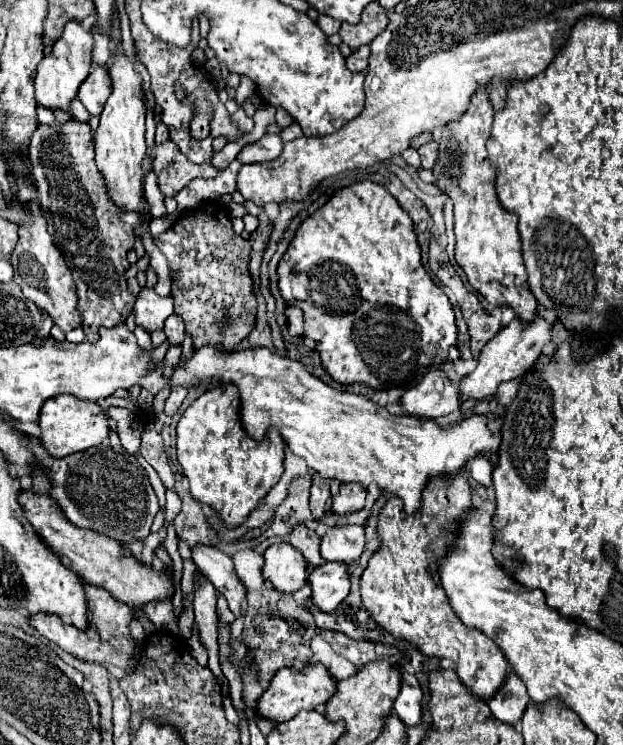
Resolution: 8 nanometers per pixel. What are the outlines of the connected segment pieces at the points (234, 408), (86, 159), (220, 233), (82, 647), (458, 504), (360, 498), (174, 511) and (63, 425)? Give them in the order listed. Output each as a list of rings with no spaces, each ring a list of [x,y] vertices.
[[[222,383],[204,391],[178,421],[176,453],[184,475],[190,481],[190,493],[196,501],[210,505],[226,527],[238,527],[258,501],[280,481],[284,473],[282,437],[274,427],[266,439],[256,441],[246,435],[240,421],[240,395],[234,383]]]
[[[76,119],[56,125],[38,123],[28,151],[48,231],[74,275],[78,311],[84,317],[82,329],[86,339],[94,341],[100,327],[116,327],[132,313],[136,299],[128,293],[124,279],[130,267],[126,255],[134,247],[132,227],[120,221],[122,209],[110,203],[106,195],[102,173],[98,173],[94,163],[92,129],[88,123]]]
[[[208,203],[196,211],[182,213],[172,229],[154,239],[170,265],[174,313],[182,317],[194,349],[220,345],[232,351],[250,335],[256,323],[254,281],[248,271],[250,241],[234,233],[222,203]]]
[[[82,581],[82,585],[86,587],[86,603],[88,603],[86,617],[90,619],[90,627],[86,627],[86,631],[78,631],[78,627],[70,627],[70,625],[62,623],[62,619],[58,619],[58,615],[44,615],[44,613],[30,617],[30,627],[34,627],[42,637],[56,643],[64,651],[76,655],[82,661],[110,663],[110,665],[118,665],[118,667],[136,667],[140,655],[132,657],[132,649],[136,649],[136,647],[130,641],[130,629],[128,629],[128,623],[132,621],[132,609],[124,603],[118,603],[102,587],[94,587],[84,581]]]
[[[466,471],[452,479],[430,481],[422,493],[422,509],[414,515],[406,515],[402,499],[398,497],[392,497],[384,505],[378,521],[378,537],[382,539],[382,545],[372,555],[360,579],[362,605],[374,623],[394,639],[410,641],[428,657],[454,661],[462,685],[478,699],[490,699],[488,707],[498,721],[518,725],[530,703],[524,683],[516,675],[506,679],[508,663],[502,651],[484,633],[466,627],[456,617],[436,573],[436,559],[446,555],[456,539],[458,519],[472,509],[470,483],[464,475]]]
[[[338,493],[332,497],[332,511],[342,515],[348,511],[360,511],[364,507],[366,493]]]
[[[166,491],[166,507],[164,526],[167,527],[181,510],[181,501],[173,491]]]
[[[58,395],[48,399],[40,411],[40,441],[46,447],[48,455],[60,459],[70,453],[86,451],[88,447],[100,445],[110,435],[108,417],[96,403],[86,403],[82,399],[74,399],[74,395]]]

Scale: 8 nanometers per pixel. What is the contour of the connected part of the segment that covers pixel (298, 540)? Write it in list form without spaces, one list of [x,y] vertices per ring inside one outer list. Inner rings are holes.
[[[298,523],[290,531],[290,545],[296,547],[312,567],[318,567],[322,563],[320,557],[320,535],[312,529],[308,529],[304,523]]]

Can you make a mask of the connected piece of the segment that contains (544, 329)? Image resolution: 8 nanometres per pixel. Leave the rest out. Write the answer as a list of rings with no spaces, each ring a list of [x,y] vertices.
[[[536,317],[532,323],[522,323],[518,319],[512,319],[494,339],[490,339],[490,343],[486,343],[486,347],[482,347],[480,357],[478,357],[478,367],[470,375],[462,377],[458,385],[460,397],[462,399],[492,397],[500,383],[512,381],[524,375],[534,365],[534,361],[540,357],[544,345],[552,339],[550,333],[552,333],[552,327],[542,317]]]

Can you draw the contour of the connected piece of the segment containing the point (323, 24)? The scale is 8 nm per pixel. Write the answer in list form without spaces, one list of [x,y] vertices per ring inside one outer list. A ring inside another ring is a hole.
[[[320,15],[316,23],[318,23],[318,27],[320,27],[328,37],[334,35],[334,33],[338,33],[338,29],[340,29],[340,21],[336,21],[336,19],[328,17],[328,15]]]

